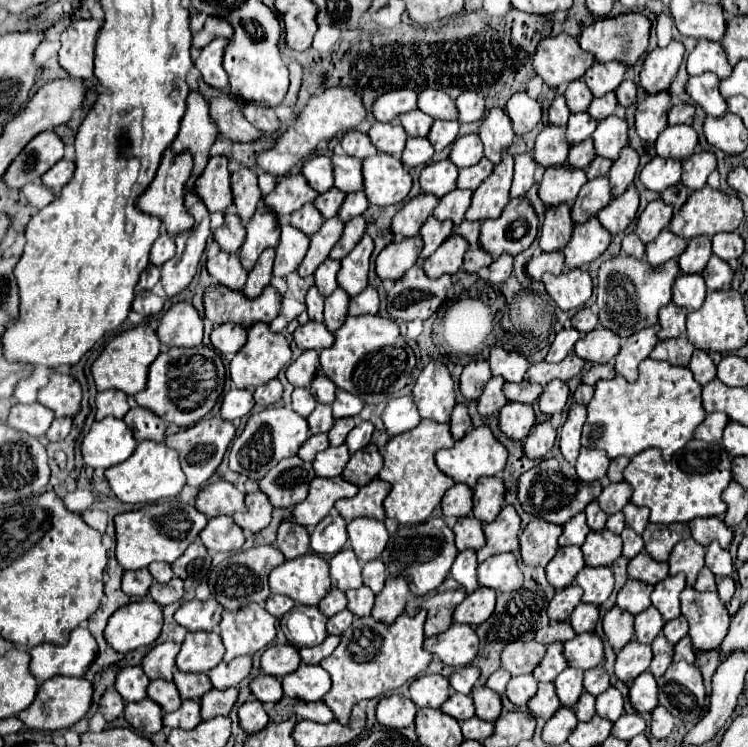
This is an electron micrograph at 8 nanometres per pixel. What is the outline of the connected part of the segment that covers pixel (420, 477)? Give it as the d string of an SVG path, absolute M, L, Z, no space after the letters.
M421 419L421 423L397 437L393 437L383 451L385 465L379 479L391 483L391 493L385 499L385 515L397 519L399 523L423 523L429 519L433 509L441 503L443 493L455 483L435 463L435 453L443 447L453 447L453 437L447 423L435 423L433 419Z

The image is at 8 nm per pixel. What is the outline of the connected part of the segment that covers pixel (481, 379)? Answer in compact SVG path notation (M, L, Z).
M475 359L469 365L465 365L463 373L461 373L461 383L459 389L467 399L479 399L483 387L487 385L487 381L491 379L491 369L489 363L485 359Z

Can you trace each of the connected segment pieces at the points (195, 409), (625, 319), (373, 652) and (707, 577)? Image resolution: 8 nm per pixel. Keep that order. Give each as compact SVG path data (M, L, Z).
M197 345L189 349L165 349L151 363L147 385L135 395L135 401L169 423L189 427L213 409L219 395L223 393L223 385L225 367L217 351L213 351L211 347Z
M617 255L599 267L599 285L597 285L597 307L599 307L599 323L617 333L621 339L627 339L635 331L651 327L657 323L657 313L663 305L667 305L673 297L673 283L679 275L679 263L675 259L651 267L643 259L635 259L629 255Z
M421 609L415 617L403 613L397 617L393 625L375 621L371 615L355 617L353 623L345 629L339 647L321 663L333 679L333 687L323 697L323 701L335 713L335 719L339 723L347 725L353 705L369 701L373 697L383 697L389 691L419 677L427 669L431 653L427 653L421 647L425 639L423 635L425 615L427 615L425 609Z
M705 567L699 571L697 583L693 585L697 591L715 591L715 575Z

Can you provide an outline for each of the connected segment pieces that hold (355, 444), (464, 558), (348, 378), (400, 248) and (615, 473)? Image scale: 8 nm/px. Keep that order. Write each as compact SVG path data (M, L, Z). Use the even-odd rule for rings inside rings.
M361 421L361 423L357 423L357 425L349 431L345 445L349 447L351 453L355 453L355 451L359 451L361 447L369 445L371 435L373 435L373 423L371 423L371 421Z
M465 549L457 555L453 567L451 567L451 577L455 577L467 593L473 593L479 583L477 583L477 557L475 557L475 549Z
M379 315L347 317L343 327L335 331L335 343L331 349L323 349L321 355L323 373L347 393L359 397L363 403L383 403L397 395L409 381L415 369L413 349L405 343L399 327L393 319Z
M419 235L389 243L375 259L375 271L379 279L397 281L407 269L411 269L411 265L415 265L421 247L423 239Z
M627 457L613 459L611 465L609 465L609 473L607 473L609 481L623 481L623 469L629 465L629 461L631 461L631 459L627 459Z

